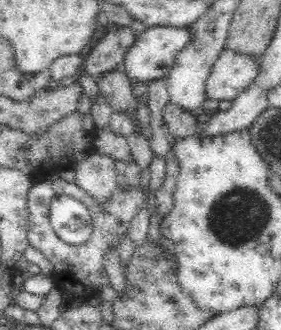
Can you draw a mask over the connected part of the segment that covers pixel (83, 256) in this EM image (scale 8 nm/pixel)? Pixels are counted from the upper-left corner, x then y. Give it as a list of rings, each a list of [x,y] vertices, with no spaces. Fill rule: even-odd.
[[[38,178],[37,182],[28,189],[26,210],[29,244],[52,263],[53,270],[51,270],[50,277],[53,280],[54,288],[59,288],[61,294],[67,296],[67,300],[86,302],[88,298],[99,295],[98,293],[104,286],[111,286],[108,273],[104,269],[104,260],[106,260],[104,256],[108,250],[117,250],[123,239],[128,236],[134,216],[144,208],[147,190],[147,183],[144,182],[140,184],[140,187],[128,185],[124,188],[119,186],[112,196],[100,203],[92,195],[83,191],[75,182],[67,182],[61,178],[52,181]],[[64,194],[84,203],[92,212],[94,230],[92,237],[85,244],[70,245],[60,241],[48,222],[52,200],[56,196],[64,196]]]

